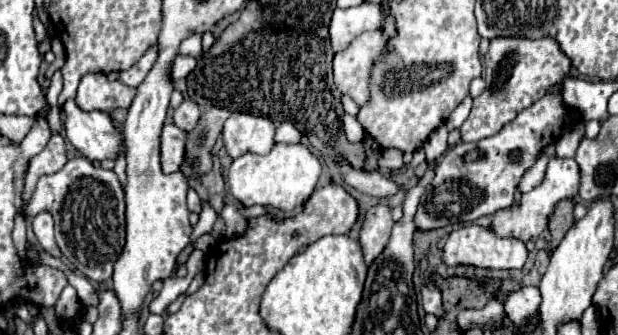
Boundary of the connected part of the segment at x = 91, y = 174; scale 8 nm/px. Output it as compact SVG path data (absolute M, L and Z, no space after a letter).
M78 156L50 176L42 176L26 206L28 216L48 210L54 216L56 242L72 266L92 282L104 282L112 276L112 266L124 248L124 190L112 170L94 166Z

